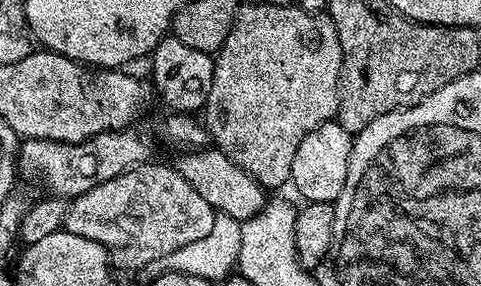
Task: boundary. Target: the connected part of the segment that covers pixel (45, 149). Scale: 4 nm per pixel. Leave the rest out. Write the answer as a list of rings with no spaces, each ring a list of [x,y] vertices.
[[[136,130],[119,132],[103,132],[102,134],[83,140],[77,144],[54,142],[53,140],[24,140],[18,148],[18,168],[28,176],[37,176],[48,187],[51,195],[61,198],[75,198],[94,190],[94,186],[102,186],[102,182],[110,182],[110,178],[118,178],[118,174],[129,172],[131,168],[139,168],[151,161],[152,144]]]

